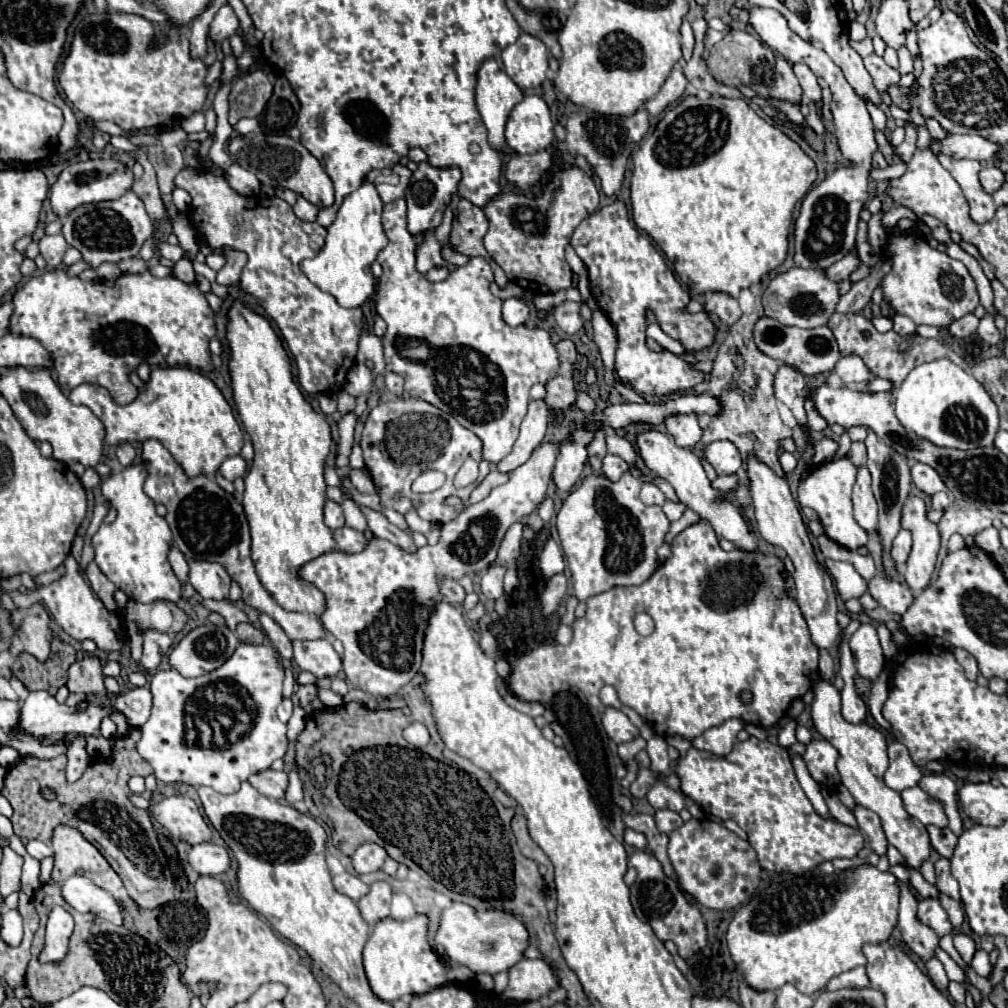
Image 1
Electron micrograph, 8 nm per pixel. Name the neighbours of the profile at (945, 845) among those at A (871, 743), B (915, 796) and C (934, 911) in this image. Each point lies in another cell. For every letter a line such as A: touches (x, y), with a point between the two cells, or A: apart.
A: touches (929, 837)
B: touches (936, 826)
C: apart

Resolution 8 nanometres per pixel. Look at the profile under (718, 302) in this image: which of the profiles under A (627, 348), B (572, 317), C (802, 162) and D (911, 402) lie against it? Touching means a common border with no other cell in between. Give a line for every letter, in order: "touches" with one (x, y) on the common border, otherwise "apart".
A: touches (708, 313)
B: apart
C: touches (720, 292)
D: apart

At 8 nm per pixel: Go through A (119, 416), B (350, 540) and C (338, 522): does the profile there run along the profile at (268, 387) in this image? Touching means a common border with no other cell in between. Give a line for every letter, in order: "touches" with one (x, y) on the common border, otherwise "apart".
A: touches (238, 418)
B: touches (334, 539)
C: touches (323, 517)

